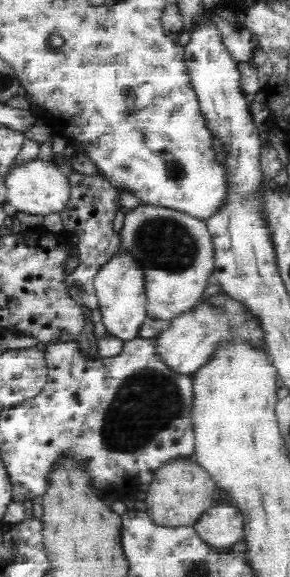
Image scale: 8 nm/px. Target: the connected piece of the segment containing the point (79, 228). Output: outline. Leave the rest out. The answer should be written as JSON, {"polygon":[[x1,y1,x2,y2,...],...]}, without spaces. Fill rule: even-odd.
{"polygon":[[66,171,69,195,67,201,59,211,65,233,71,234,77,241,76,253,79,256,79,265,73,273,66,275,65,284,69,286,69,292,73,294,79,305,97,308,98,297,96,296,95,276,105,263,111,261,118,253,120,246,119,235,113,221,117,211,118,191,98,172,87,174,83,171]]}

